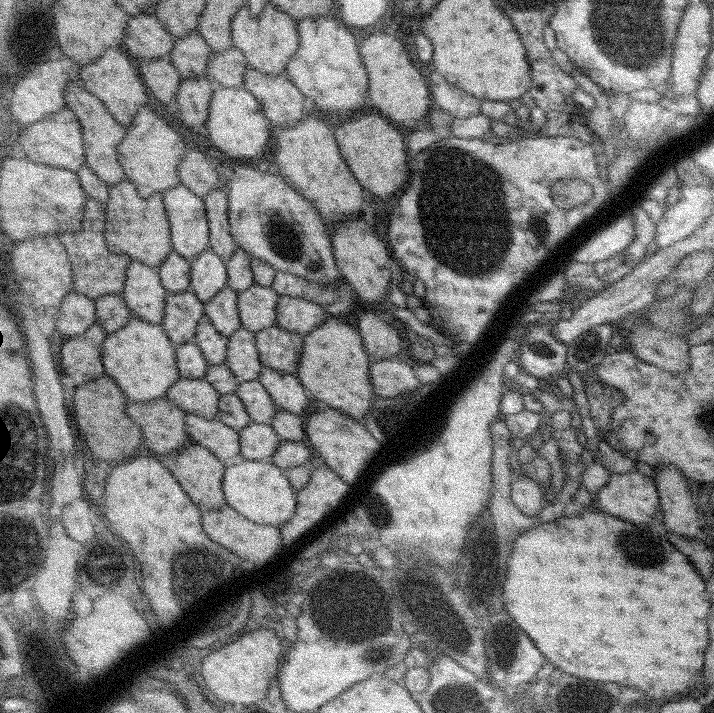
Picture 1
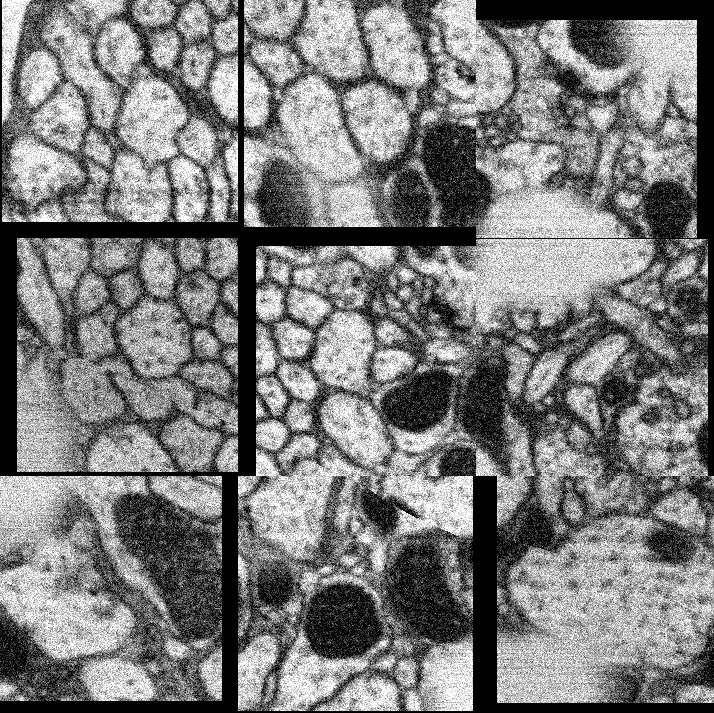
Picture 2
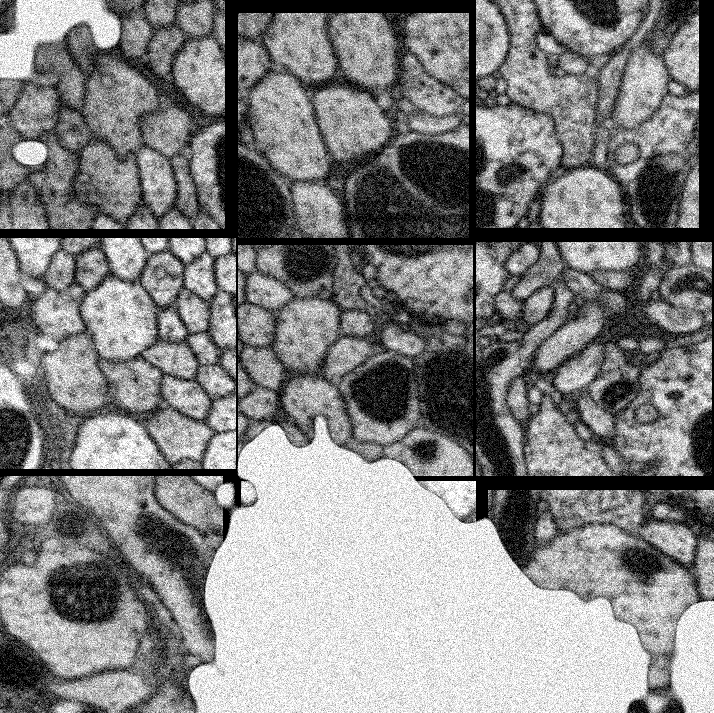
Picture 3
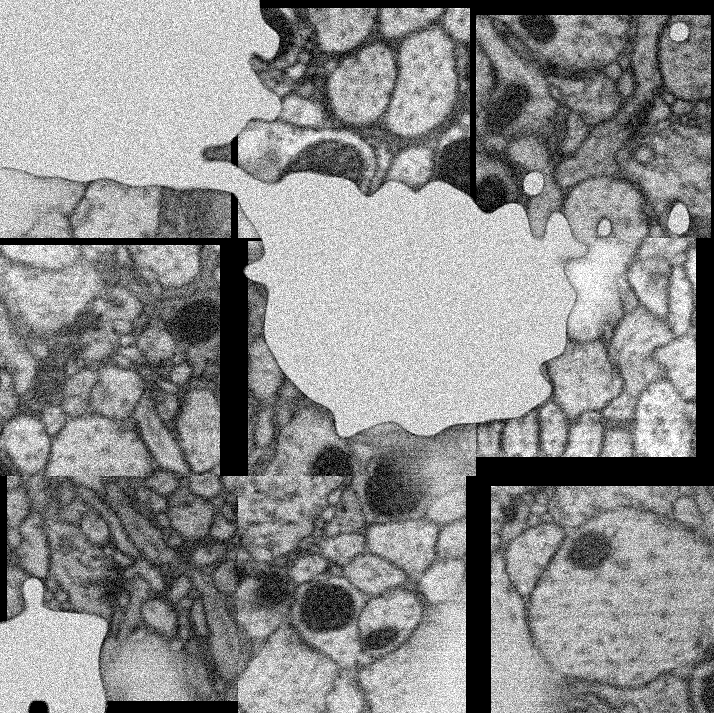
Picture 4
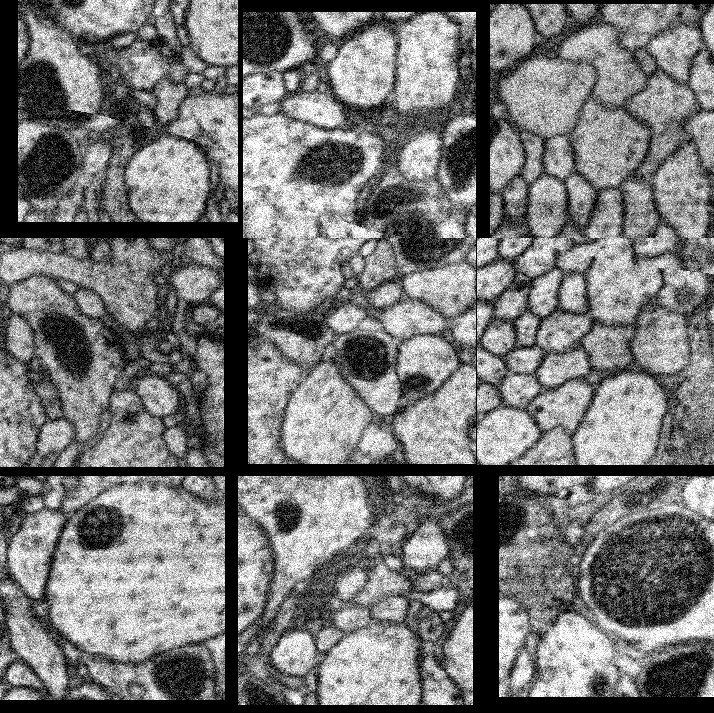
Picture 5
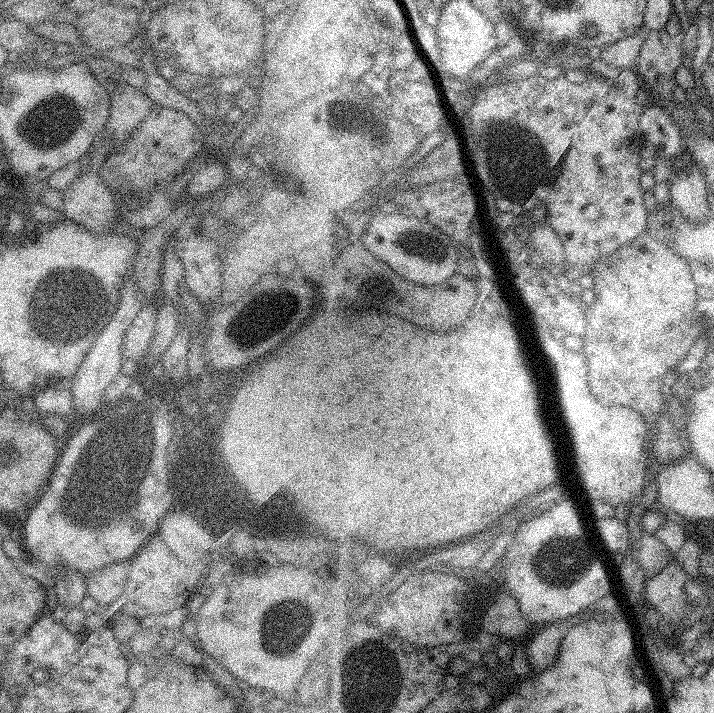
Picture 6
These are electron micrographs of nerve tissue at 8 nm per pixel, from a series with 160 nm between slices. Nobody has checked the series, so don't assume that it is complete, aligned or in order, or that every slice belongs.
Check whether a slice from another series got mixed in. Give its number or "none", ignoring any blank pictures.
6

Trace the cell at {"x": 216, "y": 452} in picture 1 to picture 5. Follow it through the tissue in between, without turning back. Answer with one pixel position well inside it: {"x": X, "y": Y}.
{"x": 558, "y": 369}

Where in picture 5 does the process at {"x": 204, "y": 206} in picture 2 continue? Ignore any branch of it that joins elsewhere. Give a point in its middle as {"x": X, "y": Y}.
{"x": 560, "y": 157}

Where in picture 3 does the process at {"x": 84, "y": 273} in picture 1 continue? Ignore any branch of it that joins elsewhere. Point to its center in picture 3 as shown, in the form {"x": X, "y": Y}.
{"x": 70, "y": 221}

